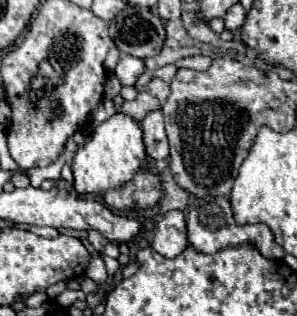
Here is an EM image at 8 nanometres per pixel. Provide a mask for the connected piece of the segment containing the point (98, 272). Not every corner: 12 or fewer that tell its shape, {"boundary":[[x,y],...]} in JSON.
{"boundary":[[91,254],[85,276],[103,284],[107,280],[105,264],[97,254]]}

